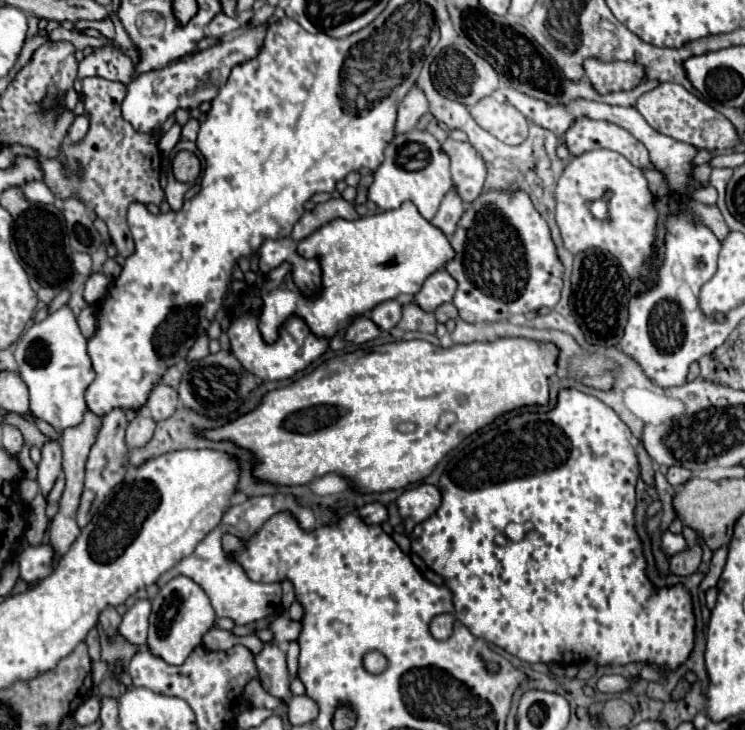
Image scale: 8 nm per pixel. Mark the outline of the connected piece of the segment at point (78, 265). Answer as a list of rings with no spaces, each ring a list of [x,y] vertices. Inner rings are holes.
[[[72,252],[72,264],[74,264],[78,274],[82,274],[84,278],[90,276],[90,272],[92,272],[92,260],[90,260],[88,254],[84,254],[84,252]]]

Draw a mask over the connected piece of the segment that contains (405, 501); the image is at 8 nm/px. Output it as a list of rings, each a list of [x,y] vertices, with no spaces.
[[[430,484],[414,486],[396,500],[396,506],[404,520],[406,532],[410,534],[414,530],[412,526],[424,522],[428,516],[432,516],[432,512],[436,512],[440,506],[440,490]]]

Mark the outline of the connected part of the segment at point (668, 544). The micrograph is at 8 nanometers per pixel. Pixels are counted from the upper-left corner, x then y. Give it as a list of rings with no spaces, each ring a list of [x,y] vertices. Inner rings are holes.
[[[670,530],[662,532],[660,542],[662,542],[662,550],[664,550],[668,556],[674,556],[674,554],[684,552],[684,550],[688,549],[684,536],[682,536],[682,534],[672,534]]]

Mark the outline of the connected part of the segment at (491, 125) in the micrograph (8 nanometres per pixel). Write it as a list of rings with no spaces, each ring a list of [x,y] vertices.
[[[484,98],[470,108],[472,118],[490,134],[506,144],[522,144],[528,136],[526,118],[508,102]]]

